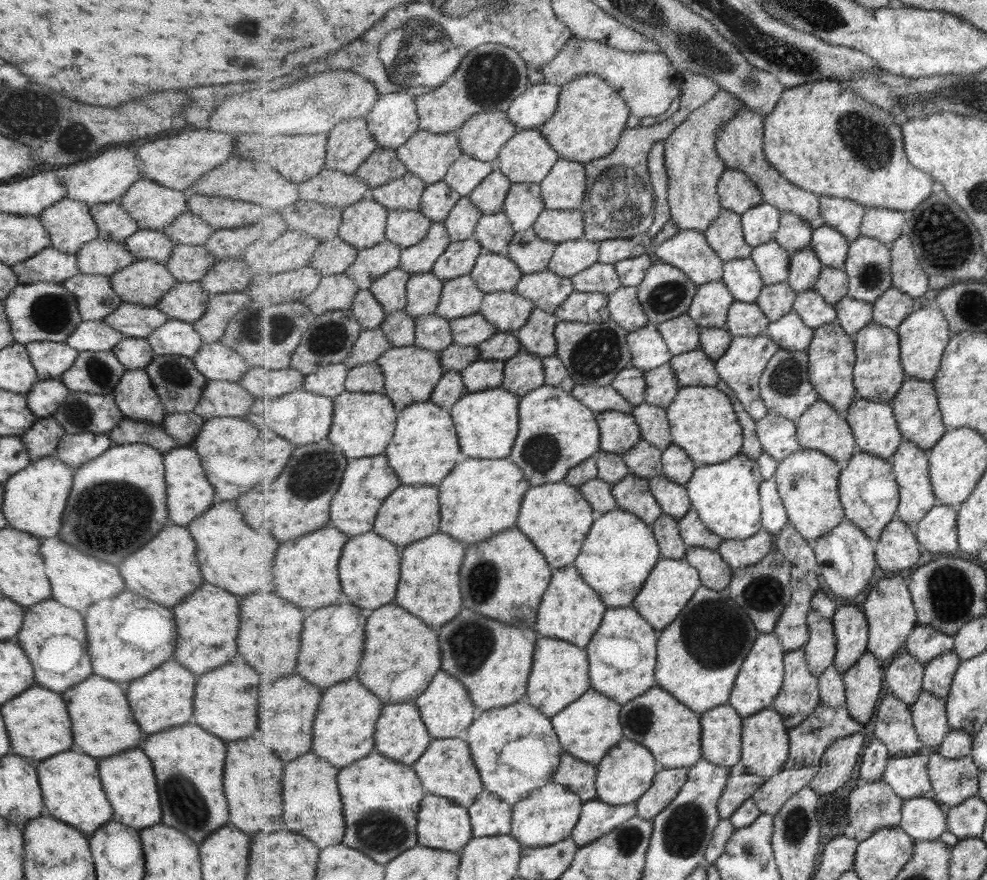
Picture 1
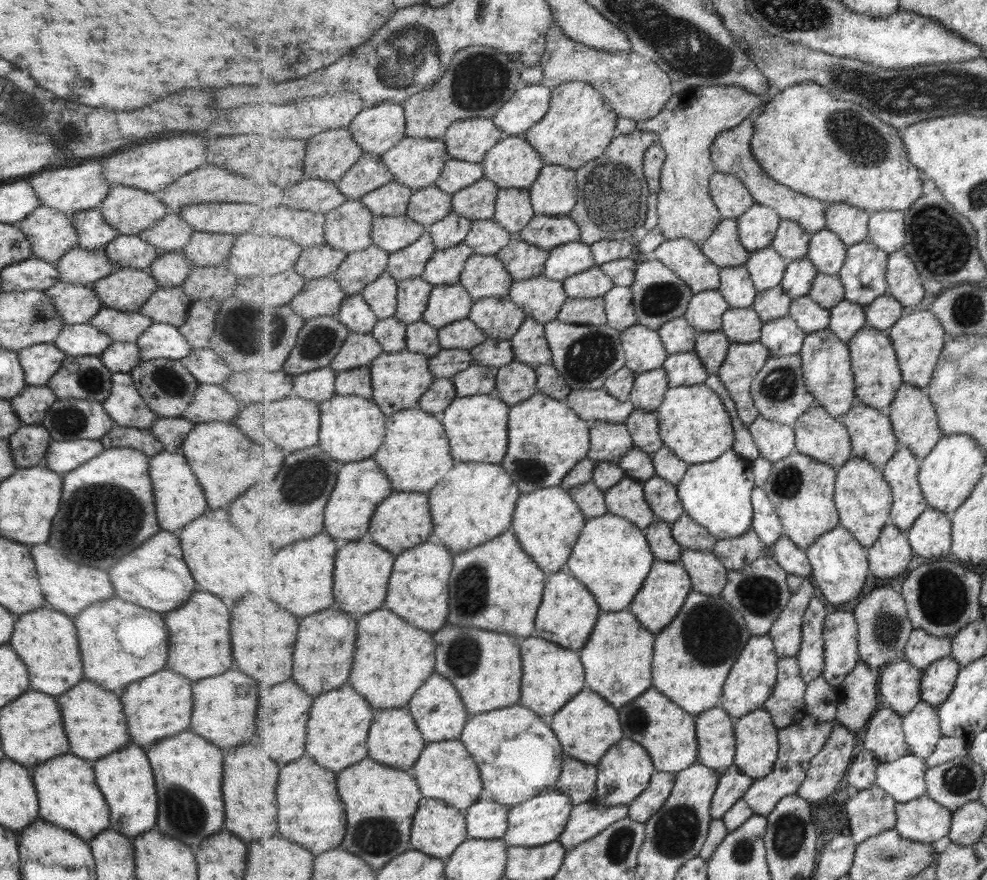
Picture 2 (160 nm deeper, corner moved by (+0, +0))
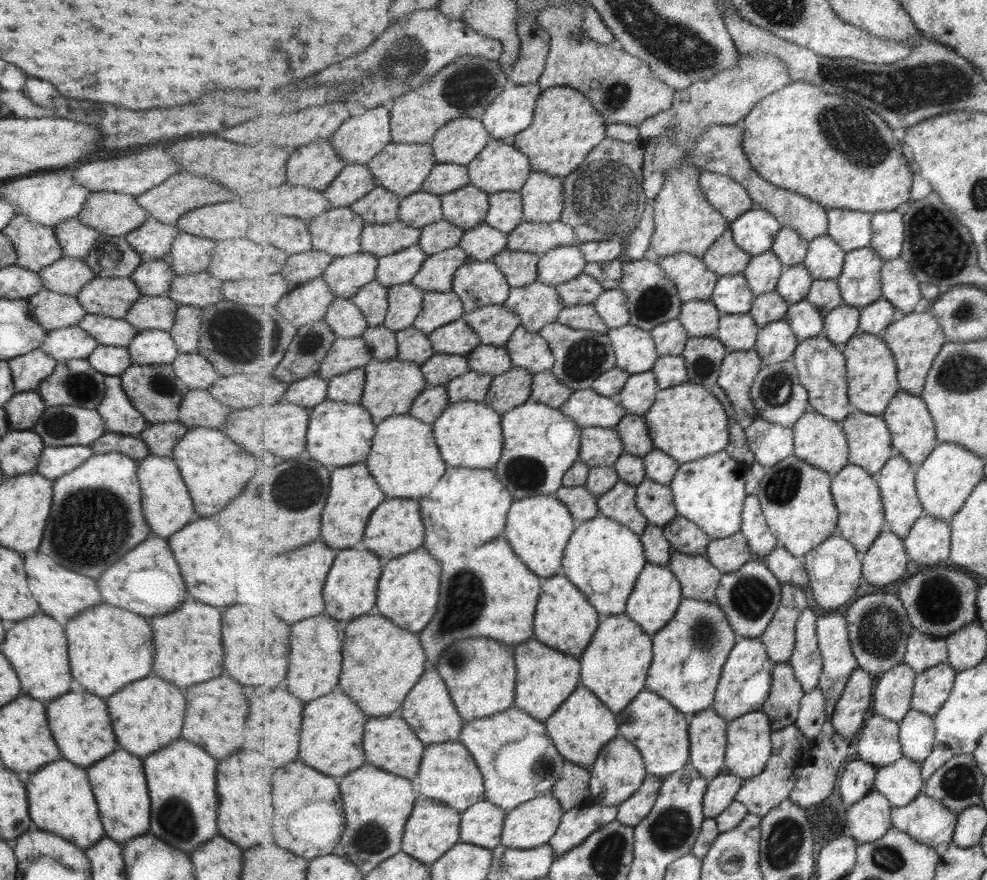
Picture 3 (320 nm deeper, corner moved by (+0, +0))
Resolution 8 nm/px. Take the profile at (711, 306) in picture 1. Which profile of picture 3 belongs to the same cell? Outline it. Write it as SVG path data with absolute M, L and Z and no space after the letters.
M695 300L684 303L678 320L687 328L691 337L711 337L720 328L720 316L723 314L710 300Z

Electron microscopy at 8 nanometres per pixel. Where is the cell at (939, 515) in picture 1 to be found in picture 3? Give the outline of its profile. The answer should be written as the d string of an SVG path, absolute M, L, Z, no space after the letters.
M924 514L904 541L907 555L917 564L945 565L952 552L950 521Z

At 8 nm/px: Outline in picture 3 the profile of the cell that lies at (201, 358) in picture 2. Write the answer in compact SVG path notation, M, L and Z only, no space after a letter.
M178 354L171 362L173 374L189 391L206 389L218 378L210 362L201 354Z

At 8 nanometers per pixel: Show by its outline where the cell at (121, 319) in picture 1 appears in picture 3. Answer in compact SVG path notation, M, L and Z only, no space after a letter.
M87 313L83 315L76 326L101 346L126 347L138 333L123 319Z

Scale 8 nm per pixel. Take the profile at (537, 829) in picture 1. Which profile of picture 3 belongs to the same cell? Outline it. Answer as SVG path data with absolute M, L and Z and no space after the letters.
M545 795L512 809L506 816L502 844L515 849L546 845L558 832L563 806L559 799Z

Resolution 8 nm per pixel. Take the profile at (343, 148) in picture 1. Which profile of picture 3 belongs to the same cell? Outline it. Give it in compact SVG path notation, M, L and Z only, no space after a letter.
M318 138L291 152L287 184L325 192L347 164L329 138Z

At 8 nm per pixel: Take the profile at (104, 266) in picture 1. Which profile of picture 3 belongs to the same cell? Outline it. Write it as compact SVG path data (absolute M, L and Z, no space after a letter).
M62 256L38 272L38 279L45 290L67 296L77 295L79 289L93 277L83 259Z

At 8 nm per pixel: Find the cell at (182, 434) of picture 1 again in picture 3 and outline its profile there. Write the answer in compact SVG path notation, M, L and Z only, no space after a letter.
M178 421L148 424L138 435L147 447L148 454L169 457L175 443L187 429Z

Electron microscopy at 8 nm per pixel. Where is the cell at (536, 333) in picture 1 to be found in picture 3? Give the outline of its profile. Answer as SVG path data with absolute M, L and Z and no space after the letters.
M522 325L511 335L506 347L514 366L527 369L534 375L552 370L555 366L555 355L547 339L538 332L526 330Z

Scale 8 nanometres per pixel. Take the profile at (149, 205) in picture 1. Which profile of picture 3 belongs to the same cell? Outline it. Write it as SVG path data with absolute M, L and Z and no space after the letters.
M91 192L76 214L81 224L99 234L122 237L147 219L145 209L135 204L135 196L124 193Z

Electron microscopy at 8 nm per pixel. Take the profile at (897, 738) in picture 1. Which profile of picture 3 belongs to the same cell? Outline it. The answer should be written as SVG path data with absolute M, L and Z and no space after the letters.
M882 714L867 720L858 740L857 757L877 767L887 766L904 757L900 742L900 723Z

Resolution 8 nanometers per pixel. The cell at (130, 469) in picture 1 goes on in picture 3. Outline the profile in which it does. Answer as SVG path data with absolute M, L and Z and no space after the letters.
M121 453L92 454L81 466L52 481L51 506L40 540L41 554L59 562L59 566L67 566L67 570L97 578L107 566L115 564L119 556L149 538L151 531L145 526L140 505L136 463Z

